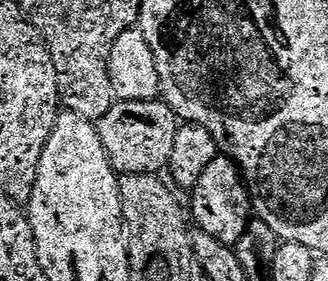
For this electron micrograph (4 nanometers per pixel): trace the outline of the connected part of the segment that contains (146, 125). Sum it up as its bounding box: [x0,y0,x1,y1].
[98,99,178,174]

